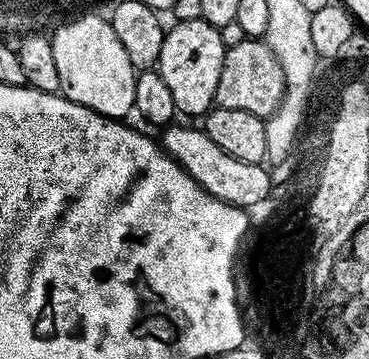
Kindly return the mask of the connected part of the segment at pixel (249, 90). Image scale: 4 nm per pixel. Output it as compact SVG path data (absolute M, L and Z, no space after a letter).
M246 39L237 45L225 48L222 75L218 75L215 104L219 107L234 107L234 111L250 111L250 115L271 117L284 98L284 76L282 67L270 51L267 43L260 39Z

